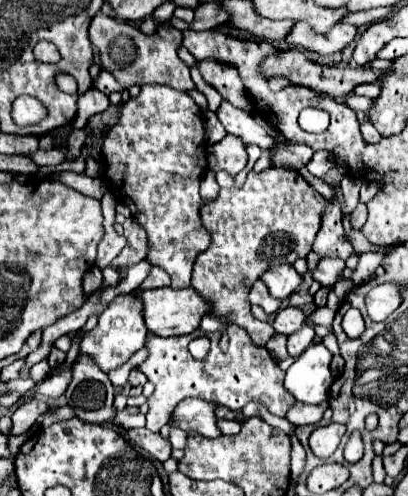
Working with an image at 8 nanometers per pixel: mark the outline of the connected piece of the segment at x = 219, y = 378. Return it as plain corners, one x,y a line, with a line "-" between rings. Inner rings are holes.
227,325
225,333
229,337
229,349
227,351
221,351
217,347
217,343
221,339
221,331
203,333
203,331
197,329
197,331
193,331
189,335
183,335
183,337
167,337
167,339
163,339
163,337
151,335
147,339
145,345
149,349
149,357
139,365
139,369
155,385
153,395
147,401
149,403
149,411
147,411
147,425
145,427
149,431
159,431
167,423
167,419
169,419
171,411
175,409
175,405
179,401
187,399
187,397
207,399
211,403
225,405
225,407
229,407
233,411
241,409
245,403
249,403
253,399
259,399
259,401
263,401
269,407
269,411
273,415
279,415
279,417
285,417
285,413
293,407
295,399
291,397
291,393
283,385
285,373
271,359
267,349
259,347
259,345
253,345
247,339
247,333
241,327
-
199,335
205,335
211,341
211,351
205,357
205,361
193,359
189,349
187,349
189,341
199,337

